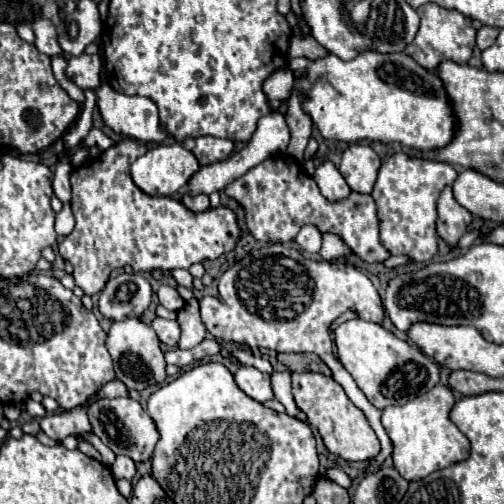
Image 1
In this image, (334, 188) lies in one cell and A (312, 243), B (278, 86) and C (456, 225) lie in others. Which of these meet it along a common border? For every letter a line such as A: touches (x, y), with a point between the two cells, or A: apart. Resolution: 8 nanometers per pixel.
A: apart
B: apart
C: apart

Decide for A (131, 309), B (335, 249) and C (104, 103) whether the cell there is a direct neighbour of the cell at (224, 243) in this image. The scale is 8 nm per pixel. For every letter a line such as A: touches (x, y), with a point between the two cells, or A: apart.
A: touches (105, 284)
B: apart
C: touches (134, 139)

